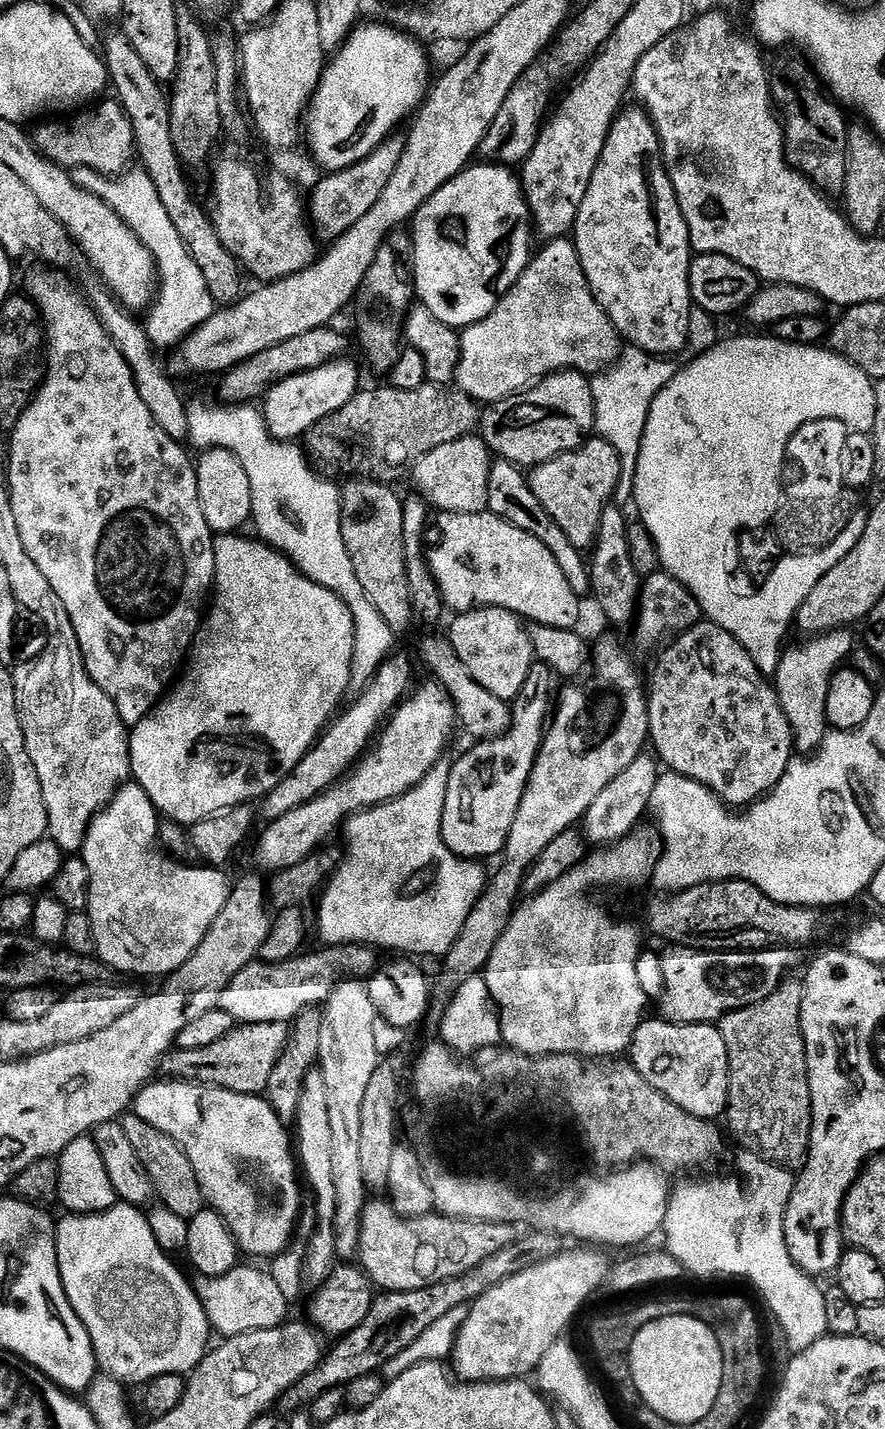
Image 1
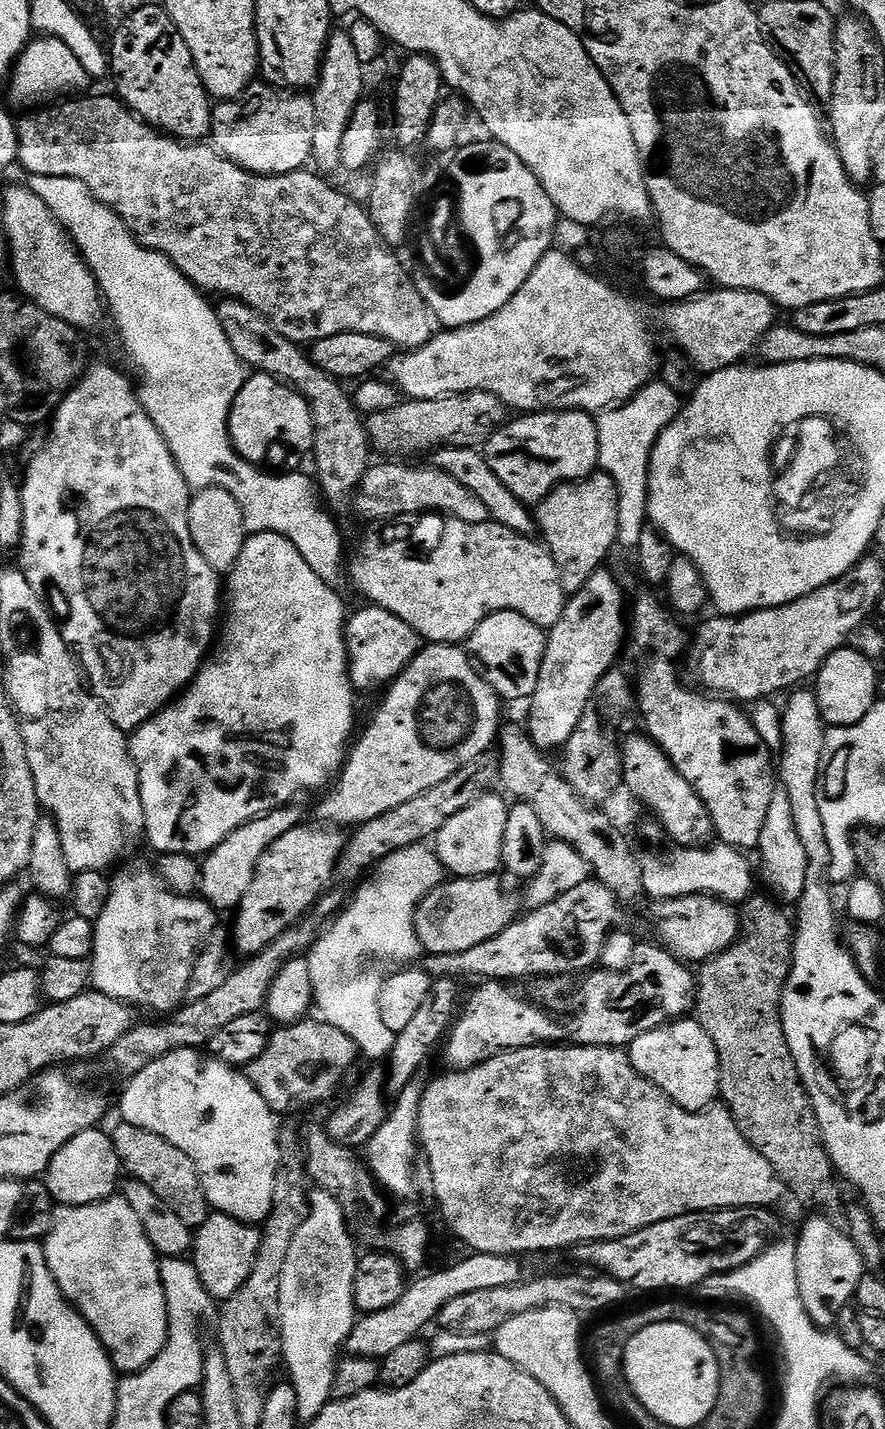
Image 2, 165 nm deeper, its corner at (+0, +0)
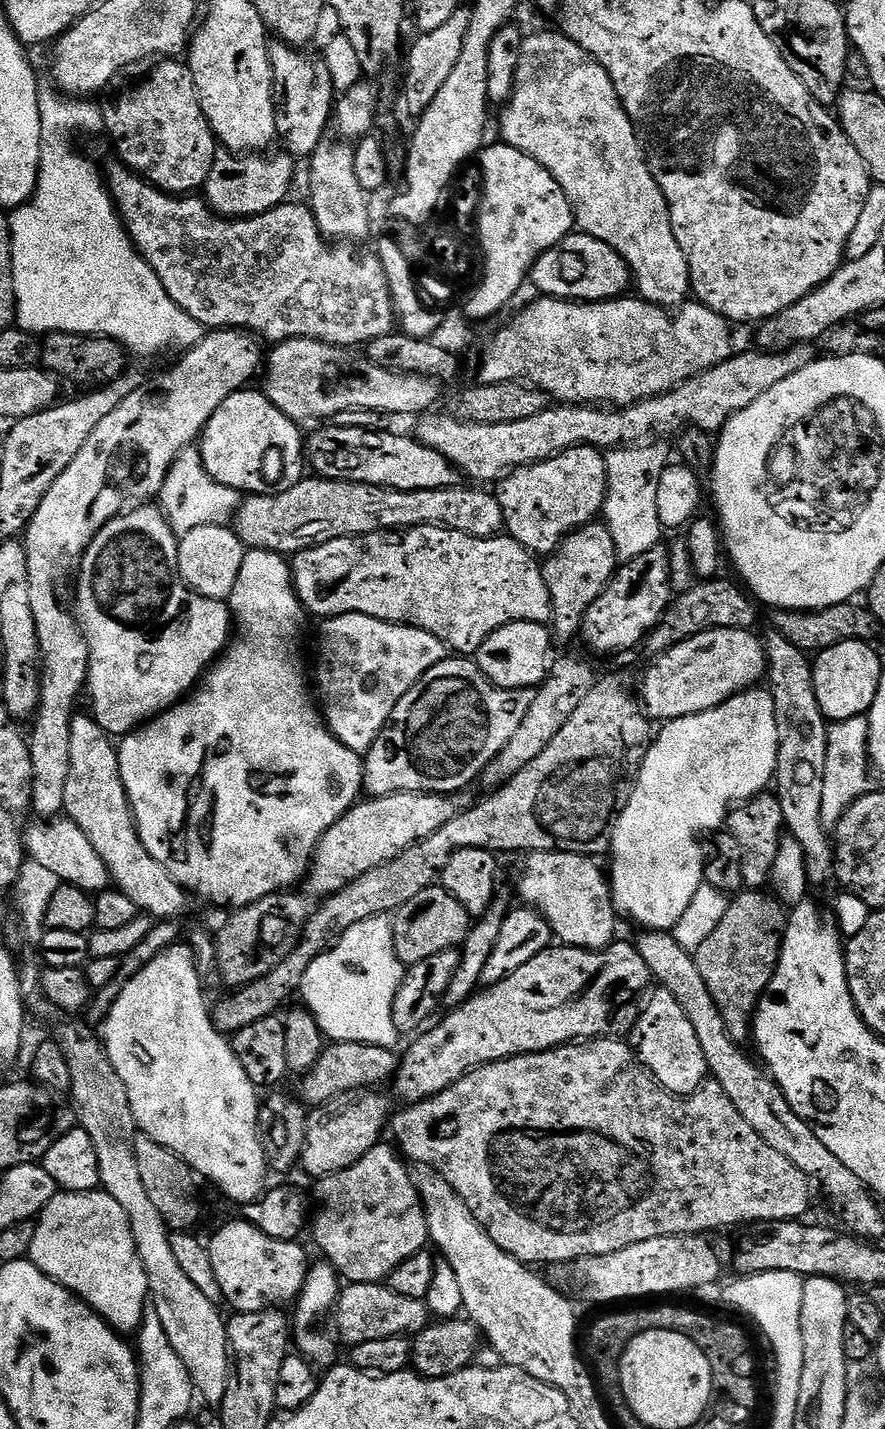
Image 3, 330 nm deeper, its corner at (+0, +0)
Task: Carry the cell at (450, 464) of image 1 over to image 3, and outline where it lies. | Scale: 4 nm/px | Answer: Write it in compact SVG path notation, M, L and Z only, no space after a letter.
M305 478L297 484L288 484L285 492L273 491L271 494L252 494L241 503L240 508L236 511L234 517L234 531L240 540L249 549L253 548L269 548L272 552L281 554L295 554L297 552L305 552L308 548L313 548L319 544L325 544L331 540L338 538L346 538L347 536L364 536L367 532L378 532L381 530L399 530L402 528L416 528L420 524L438 524L442 528L453 528L456 532L461 532L467 536L499 536L505 531L504 527L504 511L498 502L498 498L491 491L483 492L483 487L470 486L474 488L464 488L465 486L453 486L451 488L443 488L442 490L414 490L413 492L403 492L402 490L394 490L393 488L382 488L378 484L356 484L352 480L326 480L323 478Z

